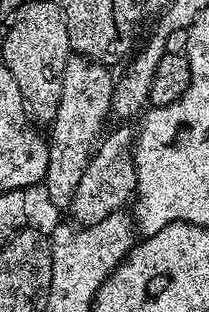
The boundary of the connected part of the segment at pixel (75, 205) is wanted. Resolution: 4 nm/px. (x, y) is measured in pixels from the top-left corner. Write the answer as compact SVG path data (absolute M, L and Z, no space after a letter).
M130 128L112 130L98 143L91 162L83 172L70 211L76 223L86 225L99 222L111 213L124 209L134 197L137 188L137 171L134 168L134 131Z

